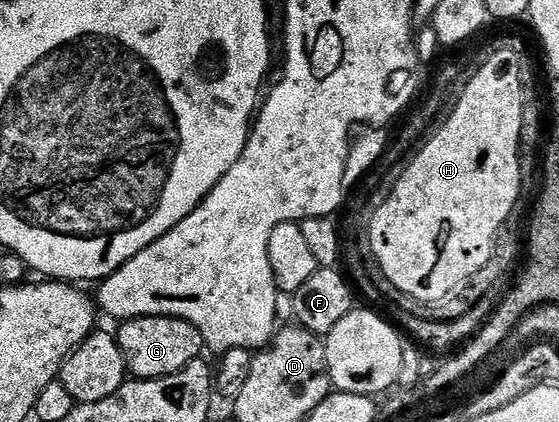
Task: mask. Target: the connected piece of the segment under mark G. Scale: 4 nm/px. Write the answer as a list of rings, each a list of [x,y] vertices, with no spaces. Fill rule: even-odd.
[[[134,317],[131,321],[124,321],[117,329],[117,343],[123,352],[122,357],[127,360],[127,371],[132,378],[140,382],[158,381],[160,377],[174,377],[182,374],[183,368],[190,361],[199,357],[199,352],[204,352],[203,336],[193,323],[182,321],[176,317]]]

